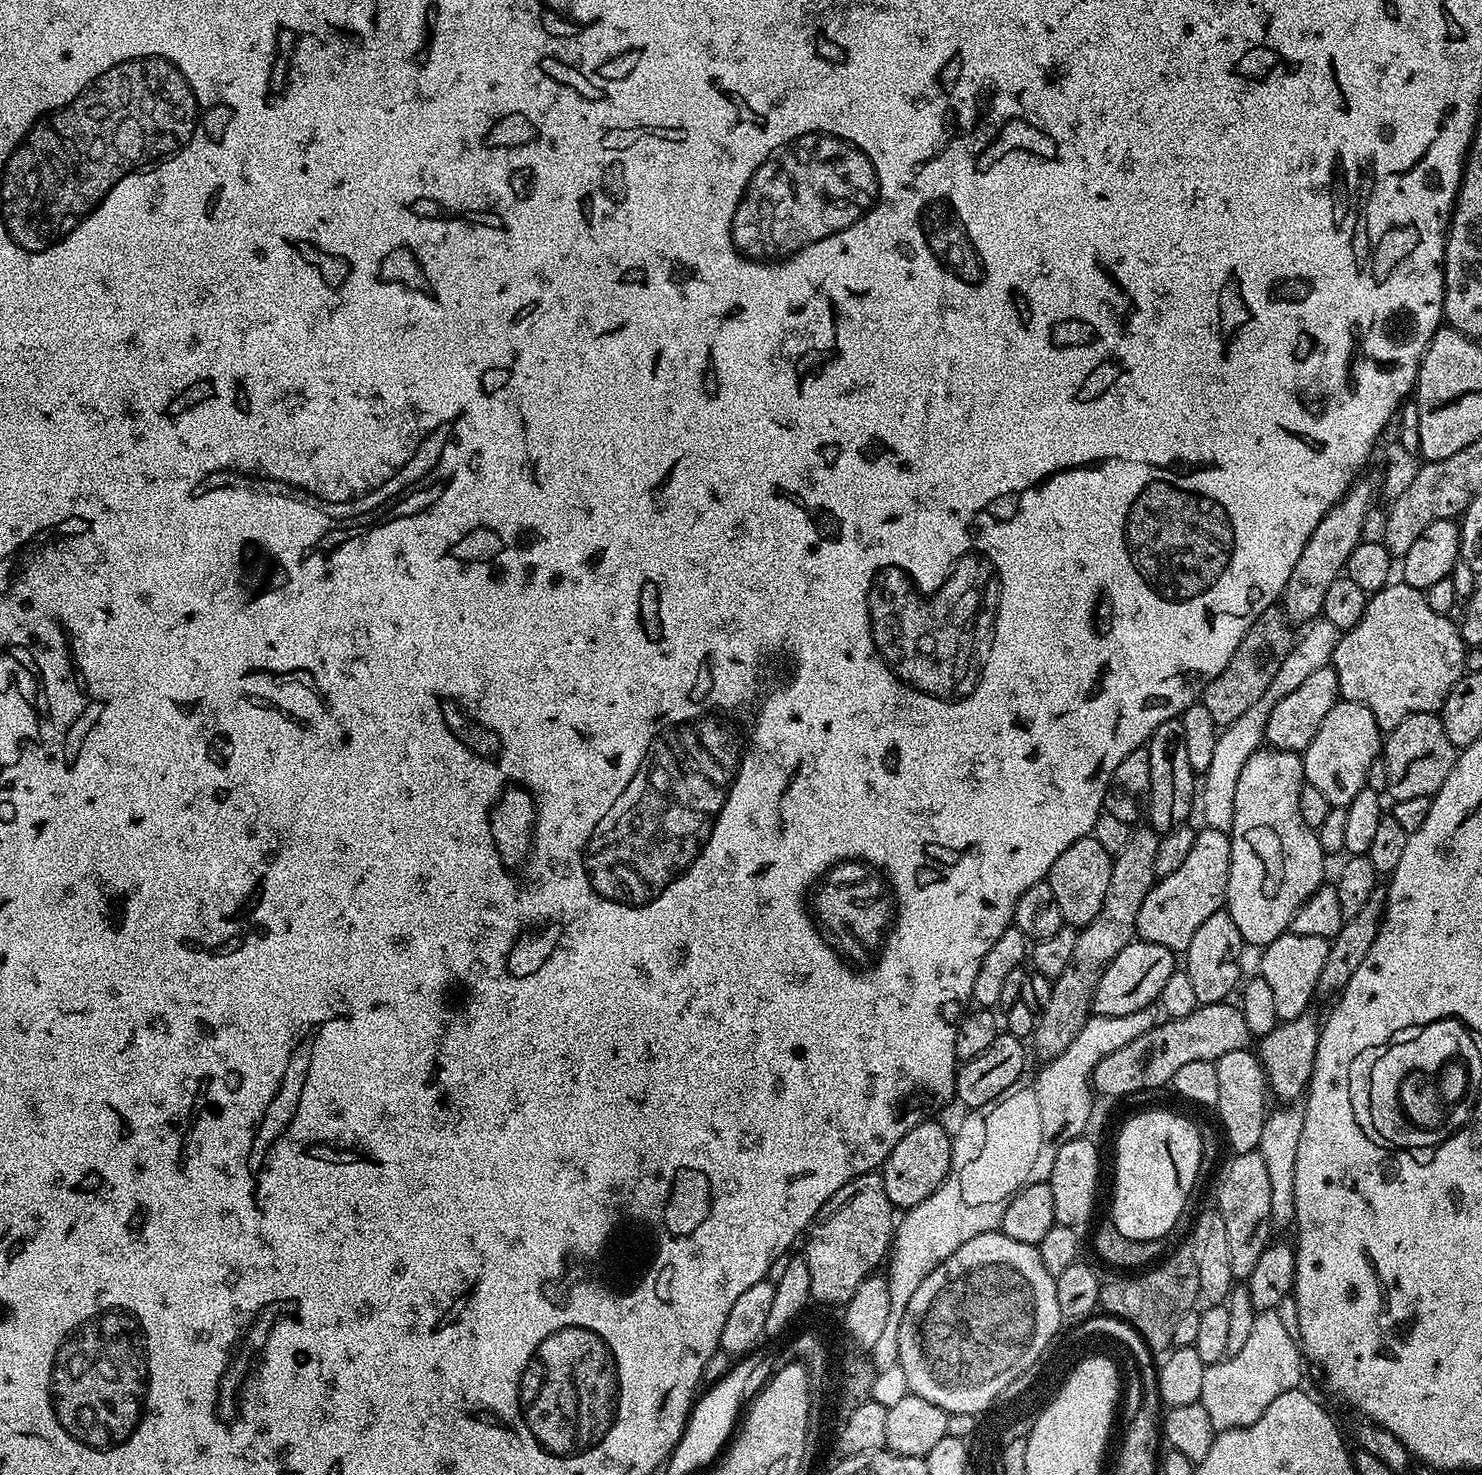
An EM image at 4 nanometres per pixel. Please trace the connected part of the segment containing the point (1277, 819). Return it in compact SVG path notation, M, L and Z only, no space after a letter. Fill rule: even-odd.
M1262 746L1257 752L1250 754L1246 766L1242 766L1242 774L1238 777L1238 787L1234 789L1234 822L1230 833L1232 838L1232 861L1230 862L1226 911L1230 914L1230 918L1234 918L1234 926L1238 926L1238 934L1242 934L1245 945L1257 944L1257 946L1263 946L1284 935L1285 932L1291 929L1294 914L1298 914L1298 910L1304 905L1306 898L1310 898L1310 894L1314 894L1314 890L1318 890L1320 885L1325 883L1324 860L1326 860L1326 853L1320 845L1317 829L1306 826L1306 822L1302 822L1302 814L1298 810L1298 794L1304 783L1306 781L1301 753L1290 752L1288 749L1279 746Z

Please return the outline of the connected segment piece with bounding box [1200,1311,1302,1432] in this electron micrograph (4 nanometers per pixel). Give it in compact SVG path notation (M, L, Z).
M1276 1311L1257 1313L1253 1329L1238 1354L1225 1357L1205 1367L1202 1376L1200 1404L1210 1416L1217 1431L1245 1428L1262 1416L1279 1395L1295 1391L1300 1382L1302 1354Z

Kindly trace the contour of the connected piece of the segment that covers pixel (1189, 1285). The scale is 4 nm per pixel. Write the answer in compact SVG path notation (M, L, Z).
M1184 1246L1177 1250L1173 1256L1165 1255L1155 1266L1141 1271L1139 1274L1124 1274L1121 1280L1112 1280L1101 1283L1100 1286L1100 1308L1109 1317L1122 1320L1130 1325L1138 1335L1146 1342L1146 1346L1152 1351L1153 1357L1163 1358L1172 1351L1174 1345L1174 1326L1182 1314L1193 1311L1197 1307L1196 1300L1201 1299L1200 1287L1198 1286L1198 1262L1194 1262L1194 1254L1191 1247Z

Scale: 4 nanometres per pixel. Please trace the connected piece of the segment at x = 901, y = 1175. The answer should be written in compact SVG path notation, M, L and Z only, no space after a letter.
M925 1118L913 1126L890 1150L882 1165L882 1175L886 1186L886 1198L890 1198L893 1209L907 1210L926 1202L938 1186L947 1178L952 1157L952 1136L938 1121Z

